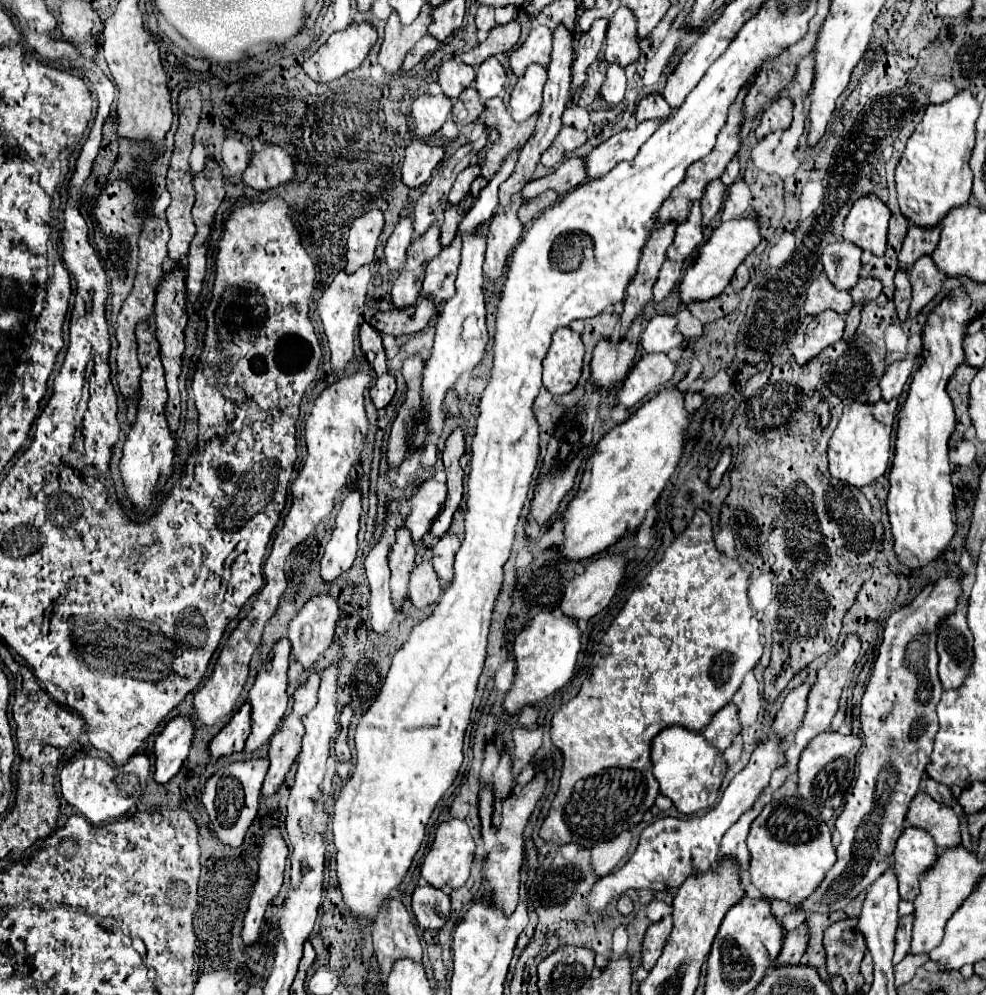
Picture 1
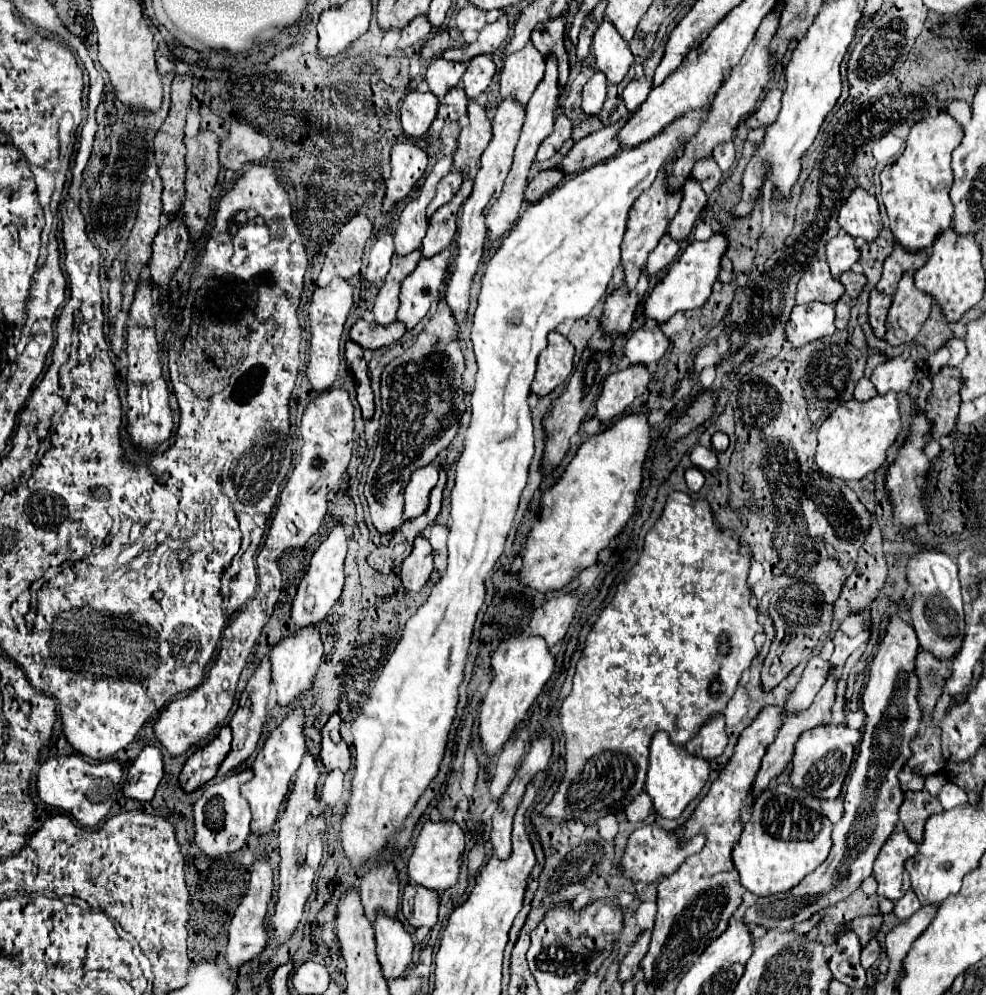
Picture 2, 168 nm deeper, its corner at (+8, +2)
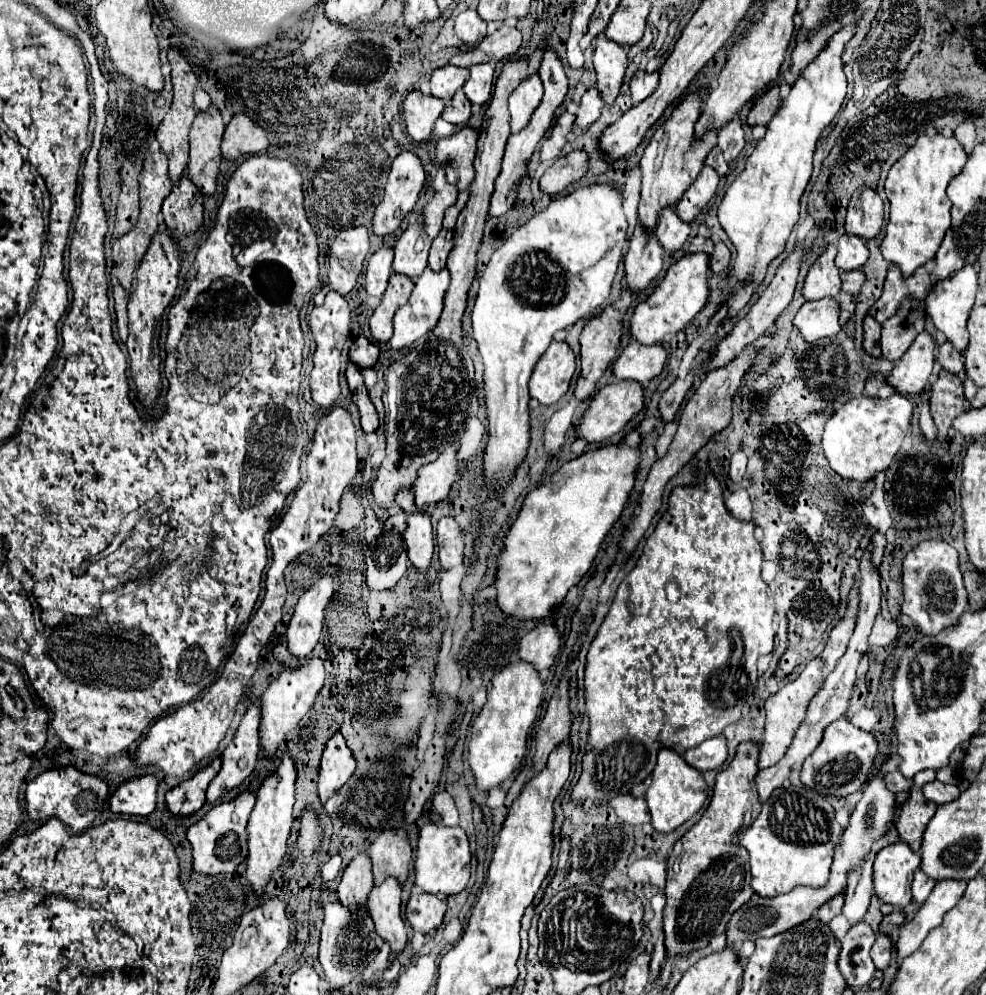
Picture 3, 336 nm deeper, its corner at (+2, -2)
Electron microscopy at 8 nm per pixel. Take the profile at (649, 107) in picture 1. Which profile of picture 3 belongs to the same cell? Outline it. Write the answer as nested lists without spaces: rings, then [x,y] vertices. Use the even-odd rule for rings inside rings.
[[[637,71],[635,77],[631,79],[631,99],[633,103],[645,101],[657,87],[659,73],[647,73],[647,71]]]

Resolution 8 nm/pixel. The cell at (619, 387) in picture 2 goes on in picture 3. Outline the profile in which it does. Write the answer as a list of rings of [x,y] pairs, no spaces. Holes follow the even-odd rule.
[[[617,381],[601,387],[593,397],[589,409],[585,411],[585,417],[577,427],[577,435],[587,439],[589,443],[607,441],[609,437],[619,433],[633,415],[637,415],[643,409],[643,401],[645,401],[645,391],[637,381]]]

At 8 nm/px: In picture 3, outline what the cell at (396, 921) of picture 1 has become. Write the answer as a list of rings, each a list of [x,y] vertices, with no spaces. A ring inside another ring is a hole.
[[[389,829],[381,833],[373,841],[373,845],[367,849],[367,853],[373,863],[375,885],[383,883],[387,877],[395,877],[401,885],[407,881],[409,861],[413,853],[411,853],[405,831]]]

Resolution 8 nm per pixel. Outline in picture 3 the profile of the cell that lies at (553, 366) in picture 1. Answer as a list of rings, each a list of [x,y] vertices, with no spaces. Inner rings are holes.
[[[553,341],[545,355],[539,359],[531,381],[529,393],[541,405],[557,403],[569,389],[575,373],[575,355],[567,343]]]

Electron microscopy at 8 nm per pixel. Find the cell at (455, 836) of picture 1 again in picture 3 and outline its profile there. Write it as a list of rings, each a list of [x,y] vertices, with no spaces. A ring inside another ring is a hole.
[[[427,823],[419,829],[417,857],[415,857],[415,885],[421,887],[423,891],[447,897],[461,893],[469,883],[471,875],[469,861],[471,861],[469,841],[461,827],[439,827]]]

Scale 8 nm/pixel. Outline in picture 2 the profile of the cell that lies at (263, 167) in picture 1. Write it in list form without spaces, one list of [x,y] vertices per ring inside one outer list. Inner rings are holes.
[[[231,121],[231,129],[227,139],[221,141],[219,147],[219,163],[225,169],[239,171],[245,163],[259,163],[271,151],[271,143],[265,135],[259,135],[253,127]]]

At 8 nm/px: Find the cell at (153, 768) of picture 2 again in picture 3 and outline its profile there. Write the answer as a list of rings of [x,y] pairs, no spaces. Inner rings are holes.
[[[137,775],[123,781],[111,795],[109,805],[115,813],[149,815],[157,805],[159,779],[155,775]]]

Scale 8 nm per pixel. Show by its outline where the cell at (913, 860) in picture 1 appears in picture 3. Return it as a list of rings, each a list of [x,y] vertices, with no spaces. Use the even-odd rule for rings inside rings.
[[[903,841],[883,847],[873,863],[875,895],[893,907],[905,907],[911,903],[909,887],[919,861],[919,853],[911,851],[911,847]]]

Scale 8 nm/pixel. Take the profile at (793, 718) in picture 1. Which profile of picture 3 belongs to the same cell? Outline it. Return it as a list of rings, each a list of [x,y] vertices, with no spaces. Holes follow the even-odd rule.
[[[755,741],[739,743],[735,759],[723,771],[717,773],[713,799],[711,799],[709,807],[705,809],[703,817],[673,845],[673,851],[667,859],[667,885],[665,885],[667,903],[663,909],[667,957],[687,955],[695,949],[707,947],[713,935],[725,933],[731,915],[741,905],[745,905],[751,899],[751,895],[755,893],[751,887],[749,855],[745,855],[745,849],[737,843],[737,835],[741,835],[741,831],[745,831],[745,827],[751,823],[753,805],[759,801],[757,783],[755,783],[755,775],[759,773],[757,761],[759,761],[759,743],[755,743]]]

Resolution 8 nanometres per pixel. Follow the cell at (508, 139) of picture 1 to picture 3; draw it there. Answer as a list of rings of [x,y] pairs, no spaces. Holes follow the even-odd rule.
[[[463,125],[455,135],[437,141],[435,159],[441,161],[447,173],[447,181],[451,185],[457,185],[459,191],[465,191],[475,179],[473,159],[475,159],[477,139],[479,131],[469,125]]]

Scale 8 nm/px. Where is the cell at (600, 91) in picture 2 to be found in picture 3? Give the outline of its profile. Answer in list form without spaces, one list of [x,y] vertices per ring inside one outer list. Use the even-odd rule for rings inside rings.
[[[595,87],[587,89],[587,93],[585,93],[583,99],[581,99],[581,107],[579,107],[579,111],[577,111],[577,121],[575,121],[575,123],[577,123],[581,129],[587,129],[591,123],[595,123],[595,121],[599,119],[603,105],[605,105],[605,103],[603,103],[603,99],[601,99],[599,89],[595,89]]]

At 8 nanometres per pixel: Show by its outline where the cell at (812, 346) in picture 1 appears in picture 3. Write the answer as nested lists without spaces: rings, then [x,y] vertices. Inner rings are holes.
[[[819,299],[807,301],[795,315],[793,325],[799,329],[805,341],[817,341],[823,337],[833,337],[841,331],[839,323],[839,301]]]

